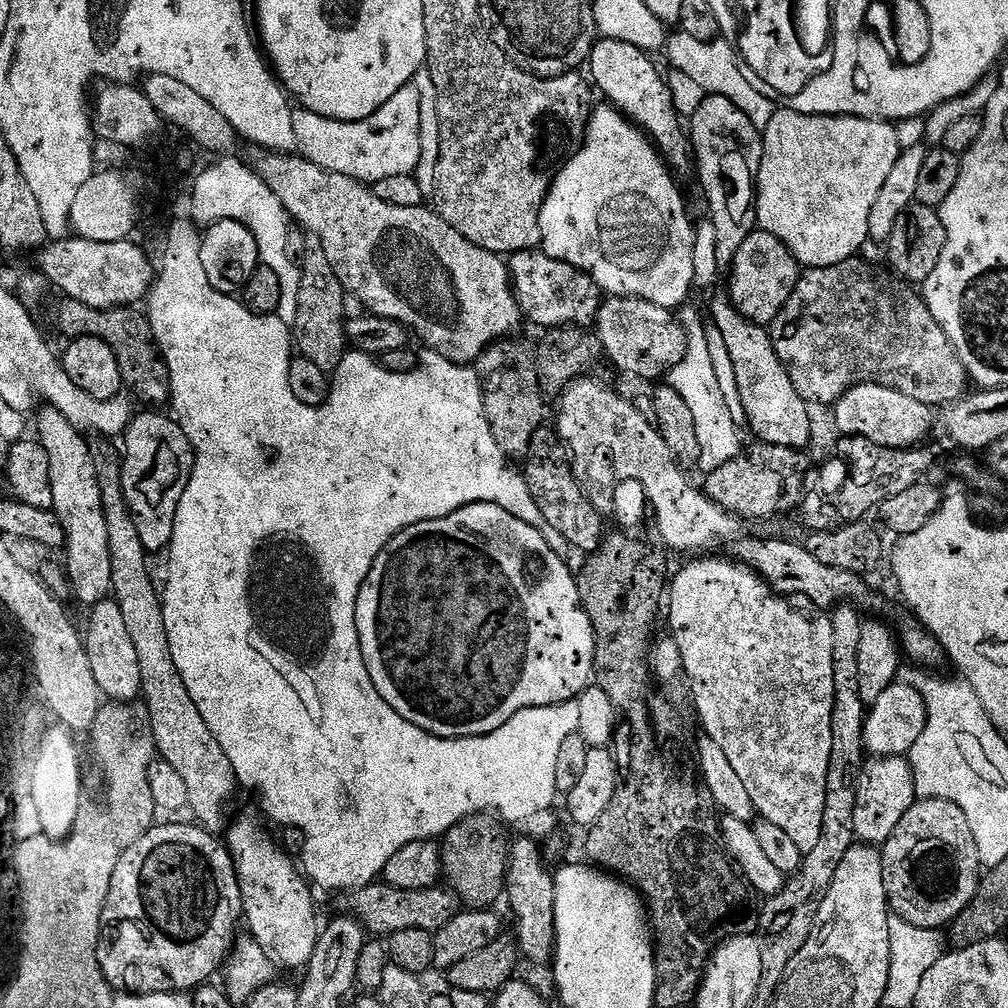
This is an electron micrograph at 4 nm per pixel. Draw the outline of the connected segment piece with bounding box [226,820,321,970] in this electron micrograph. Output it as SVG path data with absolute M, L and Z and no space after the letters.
M240 820L227 829L226 847L232 853L232 861L236 867L236 877L244 895L244 920L247 931L253 940L258 941L262 950L272 959L272 963L284 968L307 969L310 958L316 949L316 939L321 929L316 928L316 904L312 901L313 889L309 881L302 875L301 869L294 865L293 857L288 856L277 841L271 840L262 829L248 820Z

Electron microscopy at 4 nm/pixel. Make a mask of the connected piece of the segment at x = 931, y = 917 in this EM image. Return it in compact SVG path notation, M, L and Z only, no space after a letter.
M917 799L882 845L882 874L888 907L910 926L944 930L975 898L982 862L966 814L949 800Z

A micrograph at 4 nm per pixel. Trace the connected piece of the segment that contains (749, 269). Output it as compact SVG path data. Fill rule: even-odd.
M755 230L740 244L736 252L736 272L740 275L740 296L748 305L742 311L753 324L771 325L780 313L790 294L796 289L796 282L802 275L801 265L797 264L791 252L763 230Z

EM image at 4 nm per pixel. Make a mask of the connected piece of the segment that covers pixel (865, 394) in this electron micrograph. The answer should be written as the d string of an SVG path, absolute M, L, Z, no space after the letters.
M856 384L840 395L840 399L834 405L836 411L836 428L841 432L841 437L861 436L870 442L874 442L883 448L910 448L921 443L924 435L929 435L934 424L934 414L929 405L922 402L914 402L914 398L906 398L893 388L887 388L881 384Z

